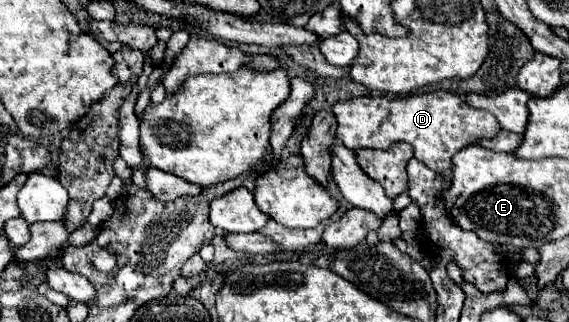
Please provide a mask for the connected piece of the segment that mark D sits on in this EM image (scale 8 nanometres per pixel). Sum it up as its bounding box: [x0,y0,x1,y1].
[333,92,501,172]

